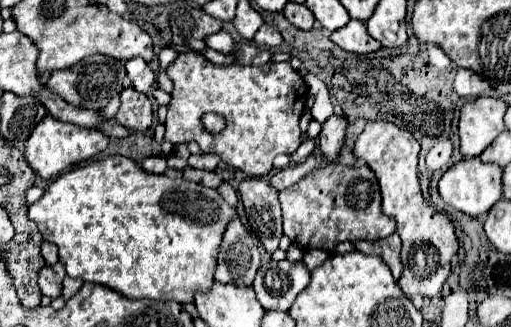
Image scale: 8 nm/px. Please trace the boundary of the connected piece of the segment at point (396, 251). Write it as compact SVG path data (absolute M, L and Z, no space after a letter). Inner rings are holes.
M392 233L390 237L384 237L384 239L378 239L372 243L372 251L378 253L384 263L390 267L394 279L398 281L400 275L402 275L402 261L400 261L400 237L398 233Z

